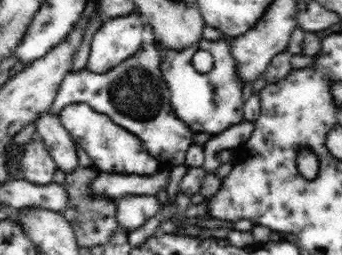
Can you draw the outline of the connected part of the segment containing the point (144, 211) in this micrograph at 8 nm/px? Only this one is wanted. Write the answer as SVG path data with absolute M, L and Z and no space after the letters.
M155 195L123 196L117 200L117 227L127 233L145 225L147 219L155 217L162 203Z

